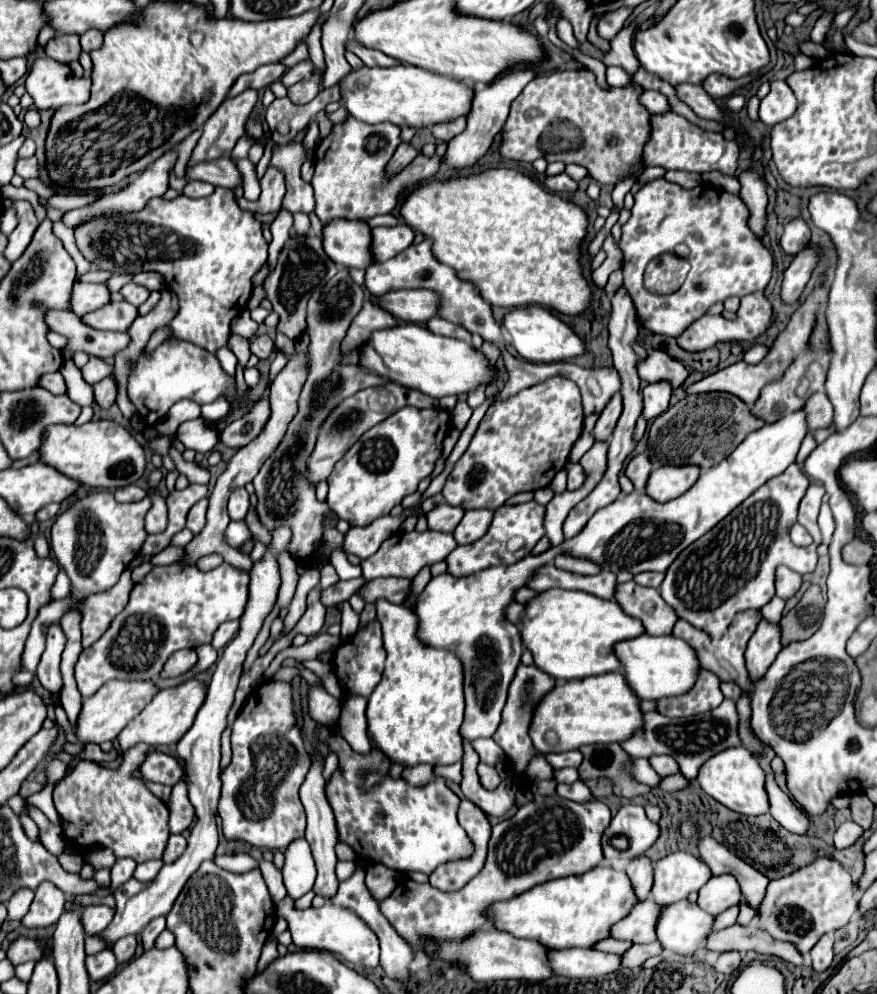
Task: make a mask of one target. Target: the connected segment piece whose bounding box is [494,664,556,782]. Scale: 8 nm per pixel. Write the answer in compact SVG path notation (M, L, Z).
M520 664L518 670L516 670L516 676L514 680L510 682L510 690L508 690L508 702L504 706L504 712L502 712L502 724L498 728L498 732L494 734L494 740L504 748L506 756L514 762L514 772L518 776L518 780L522 782L524 780L524 770L530 762L530 758L536 754L534 752L534 746L530 742L530 724L532 724L532 718L534 718L534 712L538 708L538 704L544 700L544 696L556 686L556 680L542 672L540 668L536 668L534 664L532 666L524 666Z

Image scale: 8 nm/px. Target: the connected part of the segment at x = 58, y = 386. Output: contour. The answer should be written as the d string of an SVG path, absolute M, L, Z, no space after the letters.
M60 372L44 374L44 376L40 378L40 382L38 382L38 384L40 384L42 388L50 390L50 392L56 392L56 394L66 392L66 382L64 382L64 378L62 378L62 374L60 374Z

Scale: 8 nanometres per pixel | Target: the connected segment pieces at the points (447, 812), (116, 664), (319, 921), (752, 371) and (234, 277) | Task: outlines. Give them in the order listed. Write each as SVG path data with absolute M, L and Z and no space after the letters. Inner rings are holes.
M322 728L318 740L328 742L338 752L339 768L326 784L326 794L336 818L338 842L348 844L356 856L398 872L424 874L430 874L442 862L470 856L470 840L456 820L460 798L446 786L444 778L436 776L424 786L412 786L404 778L390 778L390 761L376 750L356 754L330 728ZM368 775L379 776L380 780L372 784ZM350 782L358 788L352 788Z
M226 562L210 572L180 564L156 566L142 582L134 584L130 604L114 618L114 624L110 624L104 636L82 650L74 666L80 694L88 698L90 684L104 684L114 678L156 678L172 652L208 644L222 622L242 616L248 600L248 580L248 572Z
M286 896L278 904L278 914L288 920L292 940L302 950L328 950L332 954L340 954L342 960L350 964L362 964L366 968L376 968L380 964L380 946L374 932L348 908L326 902L322 908L294 908L292 900Z
M818 286L814 288L812 296L792 314L790 322L786 324L786 328L778 334L778 338L774 340L770 352L766 354L766 358L758 364L748 364L748 362L736 362L724 370L718 370L716 374L710 374L706 376L704 380L696 382L694 386L688 388L688 394L692 392L730 392L730 394L736 394L738 398L746 400L746 404L754 404L762 392L762 388L770 382L776 382L784 376L784 372L788 370L788 366L806 350L808 346L808 340L810 340L810 334L812 334L812 328L814 328L814 322L820 314L820 310L824 310L826 306L826 300L828 300L828 288L824 286Z
M216 188L210 196L192 200L188 196L178 196L174 200L154 198L142 212L130 216L110 216L110 220L98 220L98 224L82 224L76 228L76 246L86 260L94 260L100 270L110 270L114 274L136 274L138 270L160 272L166 280L166 288L174 290L178 296L178 314L172 318L168 328L172 330L172 340L192 342L210 354L226 346L230 336L230 322L246 310L248 298L252 294L252 278L264 266L268 254L268 242L262 236L260 222L252 212L242 210L236 202L234 192L226 188Z

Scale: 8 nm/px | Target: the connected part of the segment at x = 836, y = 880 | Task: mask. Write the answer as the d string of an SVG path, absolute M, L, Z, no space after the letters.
M818 858L784 878L770 880L770 888L756 922L776 940L792 942L802 956L808 956L824 934L834 934L850 922L856 914L856 904L858 896L850 874L836 860Z

